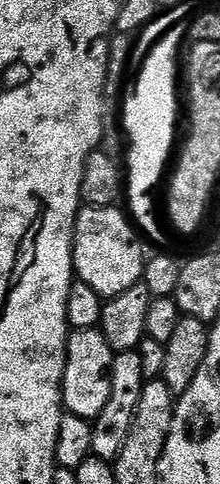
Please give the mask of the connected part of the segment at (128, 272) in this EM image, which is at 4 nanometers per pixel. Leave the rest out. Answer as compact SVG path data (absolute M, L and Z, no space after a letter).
M84 207L76 217L76 241L72 245L75 276L94 287L94 291L105 299L122 295L122 291L130 291L130 287L141 284L144 276L145 242L129 214L121 209Z

